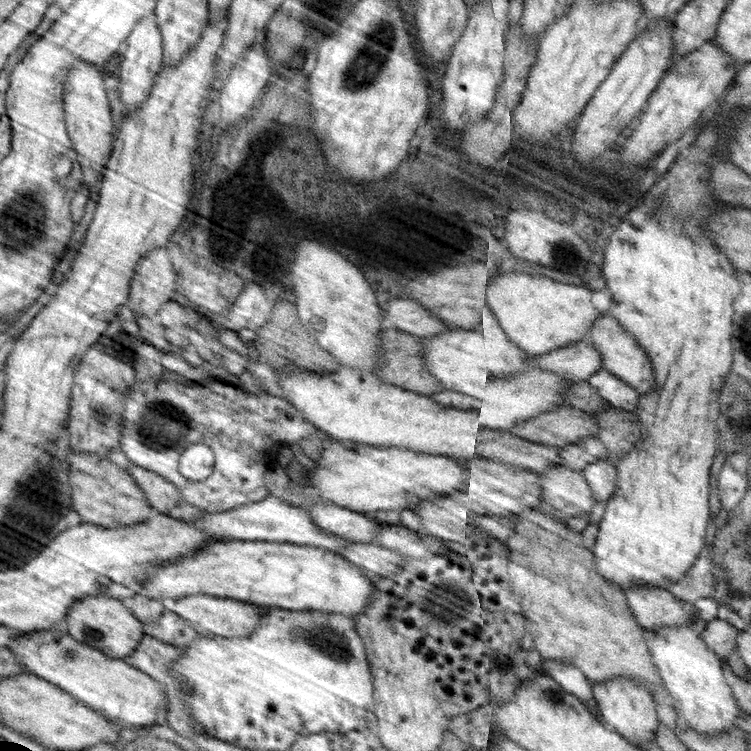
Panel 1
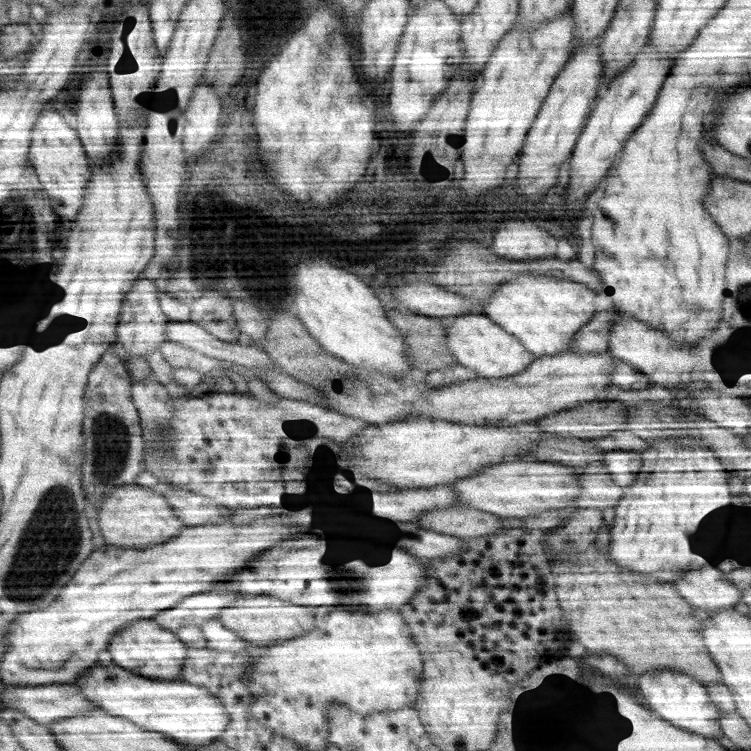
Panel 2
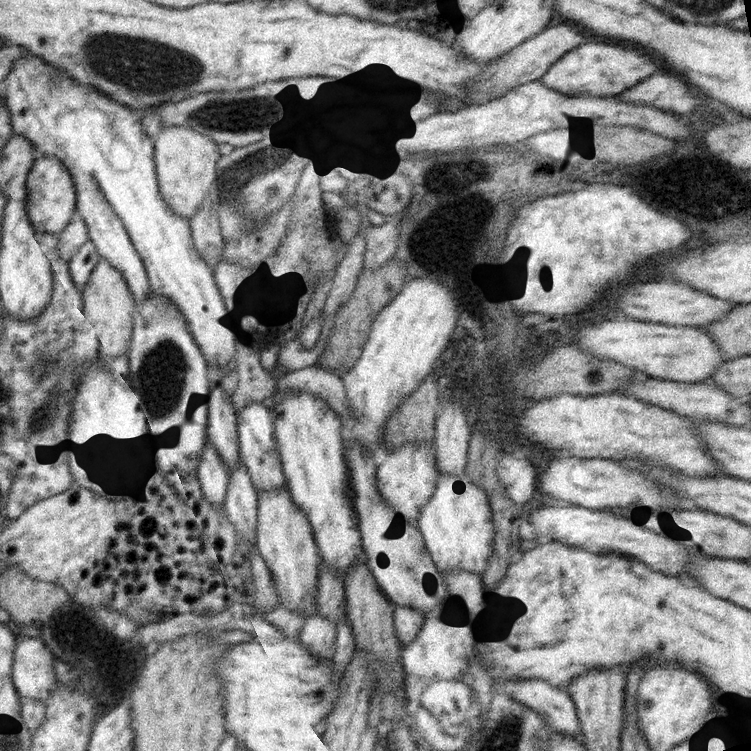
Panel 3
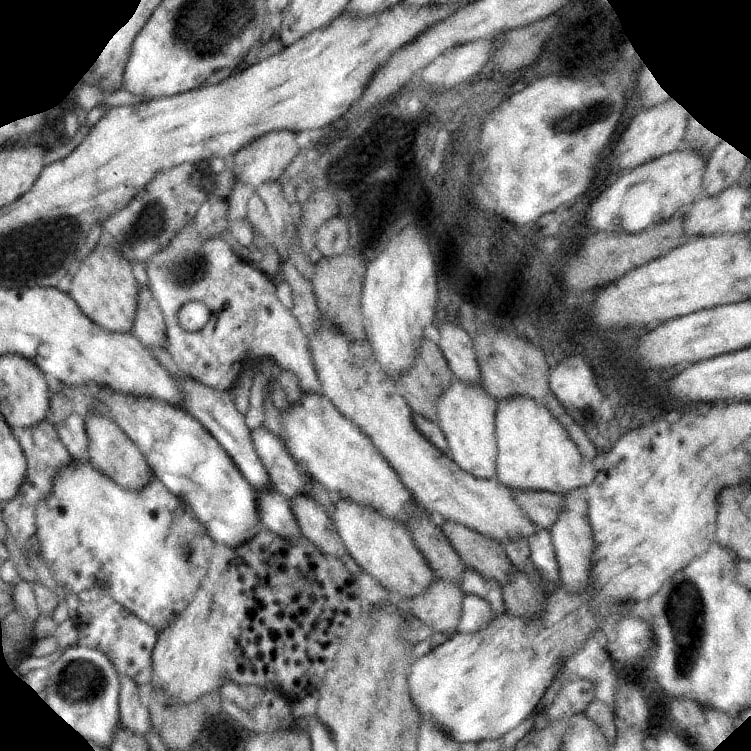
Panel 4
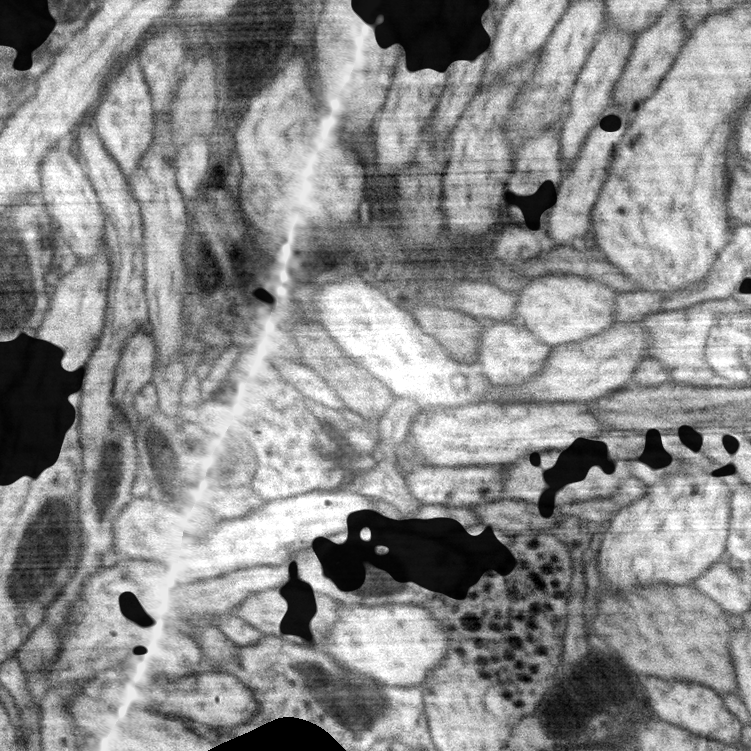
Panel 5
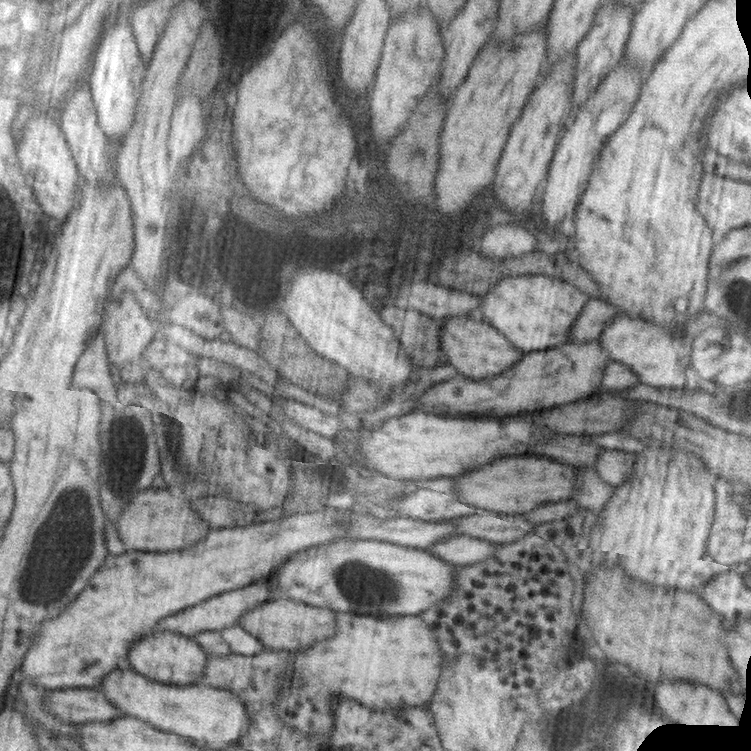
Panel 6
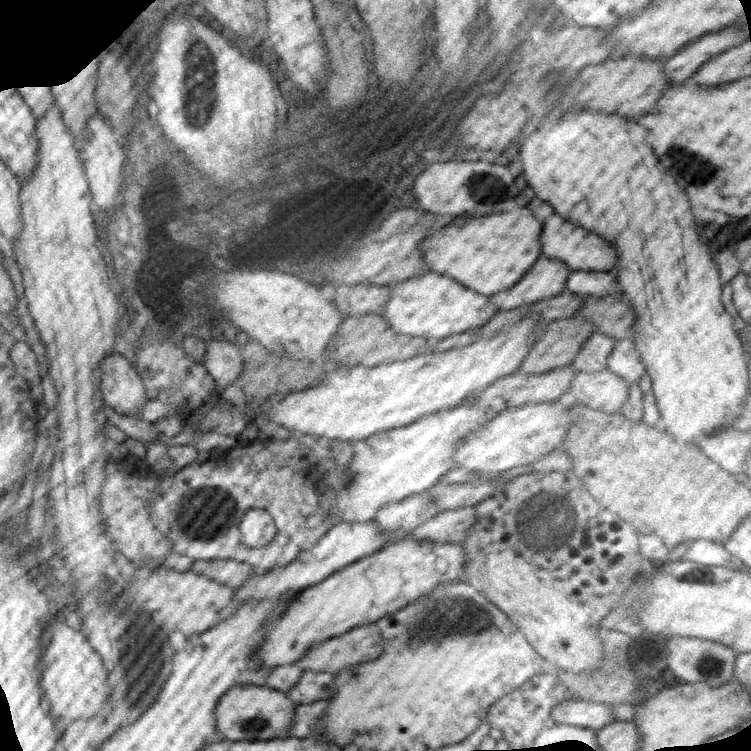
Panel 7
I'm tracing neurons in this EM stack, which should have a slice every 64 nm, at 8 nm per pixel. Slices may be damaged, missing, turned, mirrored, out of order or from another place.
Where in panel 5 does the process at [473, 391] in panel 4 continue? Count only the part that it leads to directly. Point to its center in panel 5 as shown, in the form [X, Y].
[509, 355]

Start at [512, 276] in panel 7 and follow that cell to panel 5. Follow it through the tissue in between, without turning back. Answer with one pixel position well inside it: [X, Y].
[558, 309]

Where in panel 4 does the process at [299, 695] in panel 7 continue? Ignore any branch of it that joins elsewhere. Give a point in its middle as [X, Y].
[71, 434]

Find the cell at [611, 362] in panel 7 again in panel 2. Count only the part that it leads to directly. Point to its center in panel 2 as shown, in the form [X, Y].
[623, 466]

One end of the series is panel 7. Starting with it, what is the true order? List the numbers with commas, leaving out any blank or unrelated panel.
7, 1, 4, 2, 6, 3, 5

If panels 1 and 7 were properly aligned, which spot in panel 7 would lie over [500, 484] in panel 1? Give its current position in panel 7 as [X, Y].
[545, 420]

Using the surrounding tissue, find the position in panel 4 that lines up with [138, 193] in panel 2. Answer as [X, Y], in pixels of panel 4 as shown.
[349, 77]

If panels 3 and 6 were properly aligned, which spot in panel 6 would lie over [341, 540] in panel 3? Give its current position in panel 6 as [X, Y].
[532, 429]

